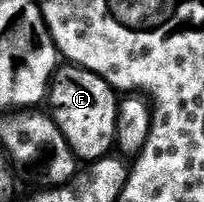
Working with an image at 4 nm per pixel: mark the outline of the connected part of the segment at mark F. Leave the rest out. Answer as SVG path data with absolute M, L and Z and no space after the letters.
M72 64L62 65L58 69L47 99L53 124L63 132L74 155L81 160L86 158L89 164L106 157L114 149L117 141L118 105L118 91L109 86L107 80L82 66Z

